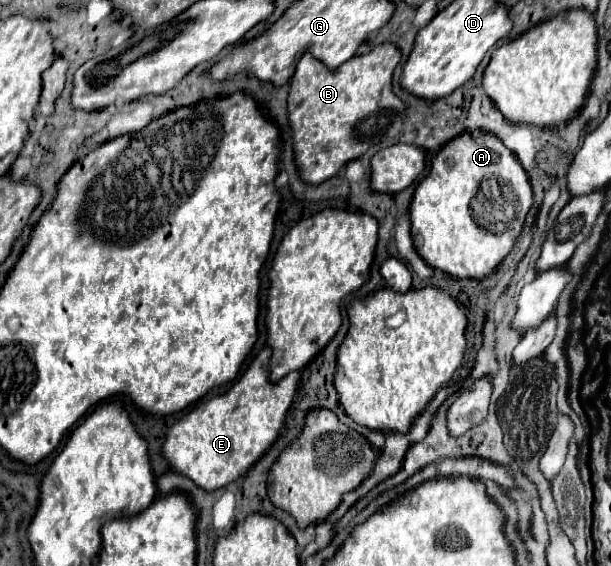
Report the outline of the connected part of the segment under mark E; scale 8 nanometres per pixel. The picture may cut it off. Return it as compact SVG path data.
M263 347L227 393L201 401L191 413L169 427L161 455L173 471L189 477L205 491L215 491L237 481L271 447L297 397L301 373L289 373L271 385L269 359L271 349Z

